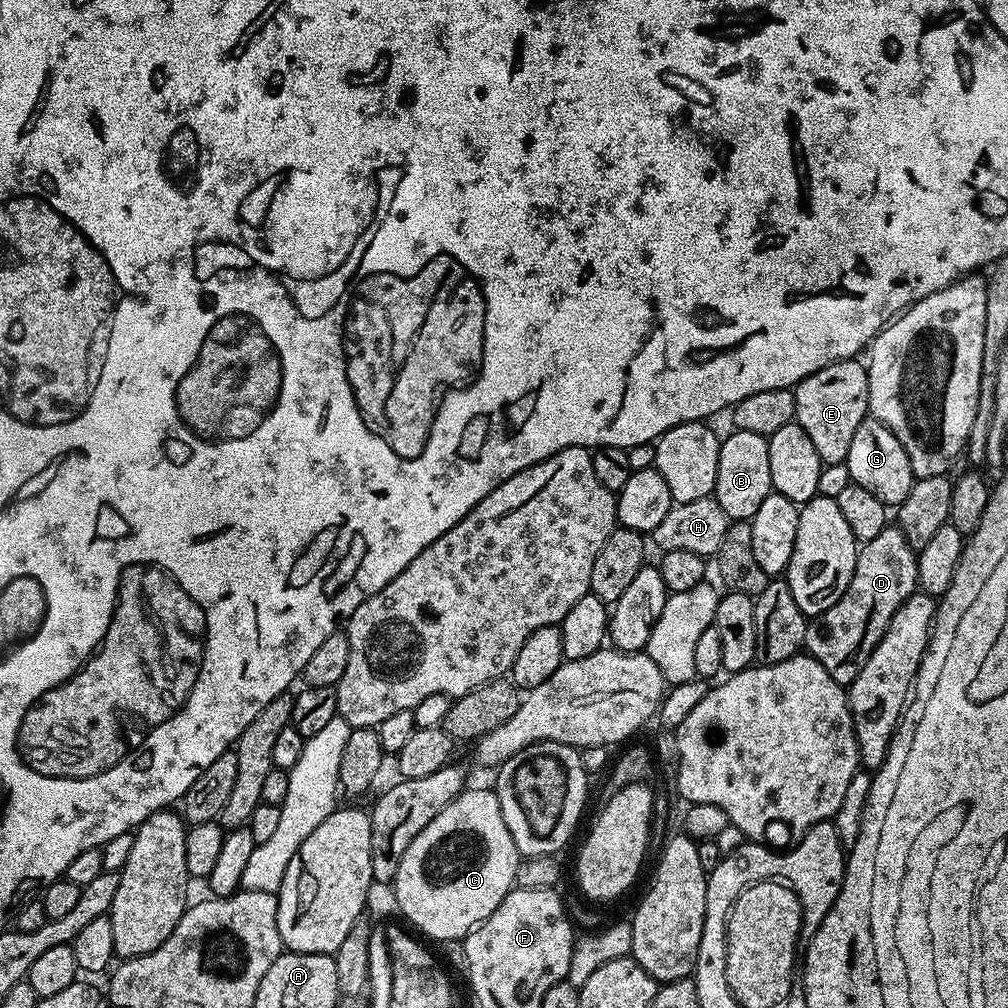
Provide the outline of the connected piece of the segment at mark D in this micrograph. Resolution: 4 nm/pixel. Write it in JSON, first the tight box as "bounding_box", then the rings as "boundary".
{"bounding_box":[804,526,917,686],"boundary":[[[898,526],[884,528],[878,538],[870,538],[870,542],[859,545],[856,569],[842,598],[821,616],[808,620],[804,648],[834,682],[845,686],[854,682],[862,666],[866,666],[866,658],[870,658],[882,634],[886,634],[886,626],[890,626],[890,618],[894,618],[898,606],[917,591],[916,558],[917,553],[908,545]]]}

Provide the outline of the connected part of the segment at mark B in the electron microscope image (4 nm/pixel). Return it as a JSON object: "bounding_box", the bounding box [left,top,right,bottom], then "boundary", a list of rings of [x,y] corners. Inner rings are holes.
{"bounding_box":[714,430,772,521],"boundary":[[[732,430],[720,442],[720,453],[718,454],[718,478],[716,479],[716,490],[714,498],[718,506],[728,515],[729,521],[746,520],[751,521],[754,514],[758,514],[758,506],[766,502],[766,498],[772,491],[772,479],[770,478],[770,450],[768,449],[768,437],[762,434],[750,434],[750,430]]]}

